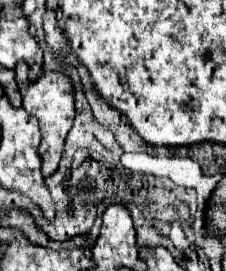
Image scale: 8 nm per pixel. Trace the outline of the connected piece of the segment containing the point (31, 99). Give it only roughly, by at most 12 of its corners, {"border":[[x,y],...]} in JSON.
{"border":[[16,65],[22,107],[40,123],[42,177],[50,177],[74,121],[70,77],[28,83]]}

